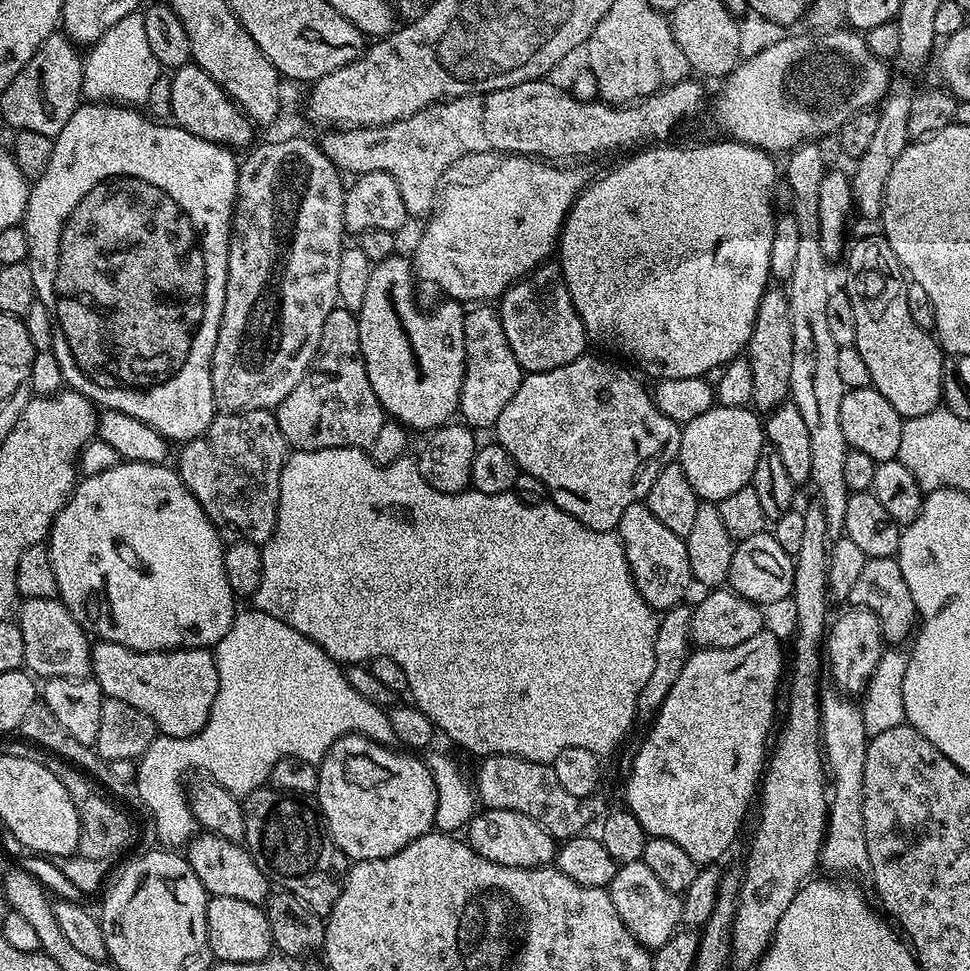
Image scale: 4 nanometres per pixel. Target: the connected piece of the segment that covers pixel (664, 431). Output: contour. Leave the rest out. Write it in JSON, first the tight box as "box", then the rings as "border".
{"box":[494,354,681,532],"border":[[[585,354],[574,362],[566,366],[558,366],[554,370],[527,373],[524,381],[518,386],[514,398],[506,402],[506,410],[498,414],[498,422],[494,425],[494,433],[496,432],[494,440],[508,451],[510,458],[514,458],[519,471],[534,474],[534,478],[538,478],[538,482],[546,486],[551,503],[556,507],[585,524],[590,530],[610,532],[619,529],[620,519],[626,506],[641,503],[647,497],[650,486],[654,486],[654,478],[658,478],[661,470],[679,457],[681,431],[681,425],[675,424],[673,420],[666,418],[666,414],[662,414],[662,410],[658,410],[658,406],[652,401],[652,392],[644,389],[626,369],[619,368],[618,365],[611,364],[608,360],[599,360],[596,356]]]}

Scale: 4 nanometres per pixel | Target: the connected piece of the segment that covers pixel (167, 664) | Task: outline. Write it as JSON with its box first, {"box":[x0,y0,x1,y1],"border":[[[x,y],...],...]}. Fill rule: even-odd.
{"box":[92,640,218,738],"border":[[[109,640],[92,644],[92,675],[105,697],[118,702],[127,702],[142,710],[156,724],[157,733],[186,738],[197,736],[210,718],[210,706],[218,694],[218,670],[216,657],[207,648],[177,648],[170,652],[139,652],[126,646],[118,646]]]}

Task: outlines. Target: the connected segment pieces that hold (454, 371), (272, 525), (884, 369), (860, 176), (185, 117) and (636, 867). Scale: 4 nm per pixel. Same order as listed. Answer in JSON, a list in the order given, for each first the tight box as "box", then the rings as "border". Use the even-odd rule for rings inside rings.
[{"box":[356,254,466,434],"border":[[[403,254],[372,265],[366,299],[356,321],[366,374],[374,394],[378,394],[378,402],[405,429],[417,428],[428,434],[449,423],[460,406],[466,362],[466,308],[461,301],[448,298],[433,312],[420,312],[412,280],[413,261]]]},{"box":[178,408,290,545],"border":[[[263,408],[249,412],[226,412],[212,417],[210,426],[202,435],[187,441],[180,452],[178,471],[182,482],[194,494],[198,506],[210,518],[221,540],[228,544],[250,542],[265,545],[276,531],[278,514],[278,486],[282,478],[282,466],[290,455],[290,446],[284,441],[282,430],[276,421],[275,411]]]},{"box":[846,234,945,418],"border":[[[883,234],[864,236],[851,248],[852,245],[846,252],[846,291],[850,306],[854,306],[854,326],[858,326],[854,346],[870,369],[871,387],[876,388],[902,417],[918,418],[930,414],[942,404],[945,353],[935,335],[912,317],[906,273],[894,250],[890,250],[887,238]]]},{"box":[851,87,913,221],"border":[[[893,87],[886,99],[879,105],[876,117],[878,127],[874,138],[870,142],[866,154],[862,154],[856,161],[856,169],[851,169],[852,177],[852,202],[855,211],[861,212],[868,220],[879,221],[884,211],[884,187],[890,178],[890,170],[894,170],[894,162],[902,154],[902,150],[908,147],[910,137],[910,102],[913,89]]]},{"box":[168,62,253,150],"border":[[[189,62],[175,69],[171,76],[172,89],[168,92],[168,100],[172,103],[171,119],[179,127],[202,138],[206,144],[223,144],[225,148],[233,150],[247,149],[253,143],[252,121],[244,115],[232,97],[222,90],[222,86],[210,78],[210,74],[203,72],[194,62]]]},{"box":[606,860,683,948],"border":[[[643,860],[619,865],[606,891],[614,902],[614,910],[618,910],[618,918],[622,918],[628,933],[643,948],[660,948],[681,927],[683,899],[677,893],[666,890]]]}]

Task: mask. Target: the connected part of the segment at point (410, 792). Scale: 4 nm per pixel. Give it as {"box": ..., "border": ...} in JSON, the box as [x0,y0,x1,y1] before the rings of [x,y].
{"box":[314,732,438,861],"border":[[[351,732],[348,736],[338,738],[338,742],[330,746],[330,750],[320,761],[320,777],[314,800],[329,838],[343,850],[349,861],[377,860],[390,854],[398,854],[398,850],[402,850],[410,842],[433,831],[438,794],[432,771],[423,759],[419,760],[416,756],[419,755],[379,744],[377,740],[361,736],[359,732]]]}

